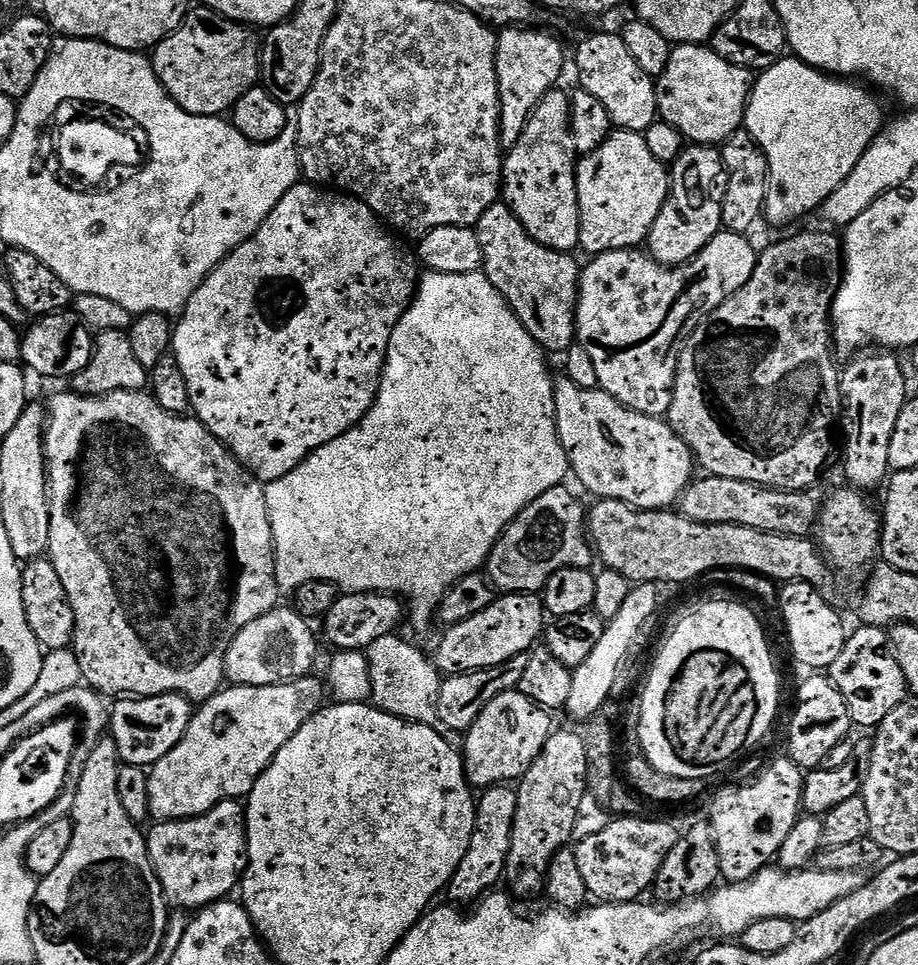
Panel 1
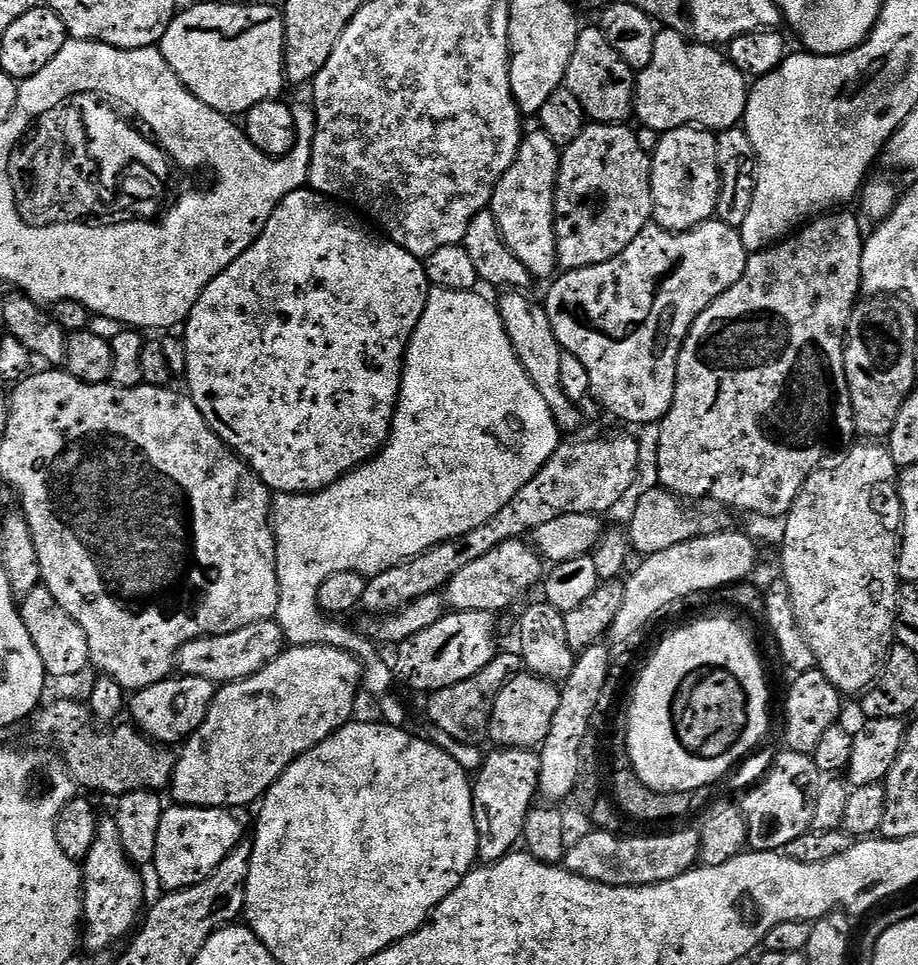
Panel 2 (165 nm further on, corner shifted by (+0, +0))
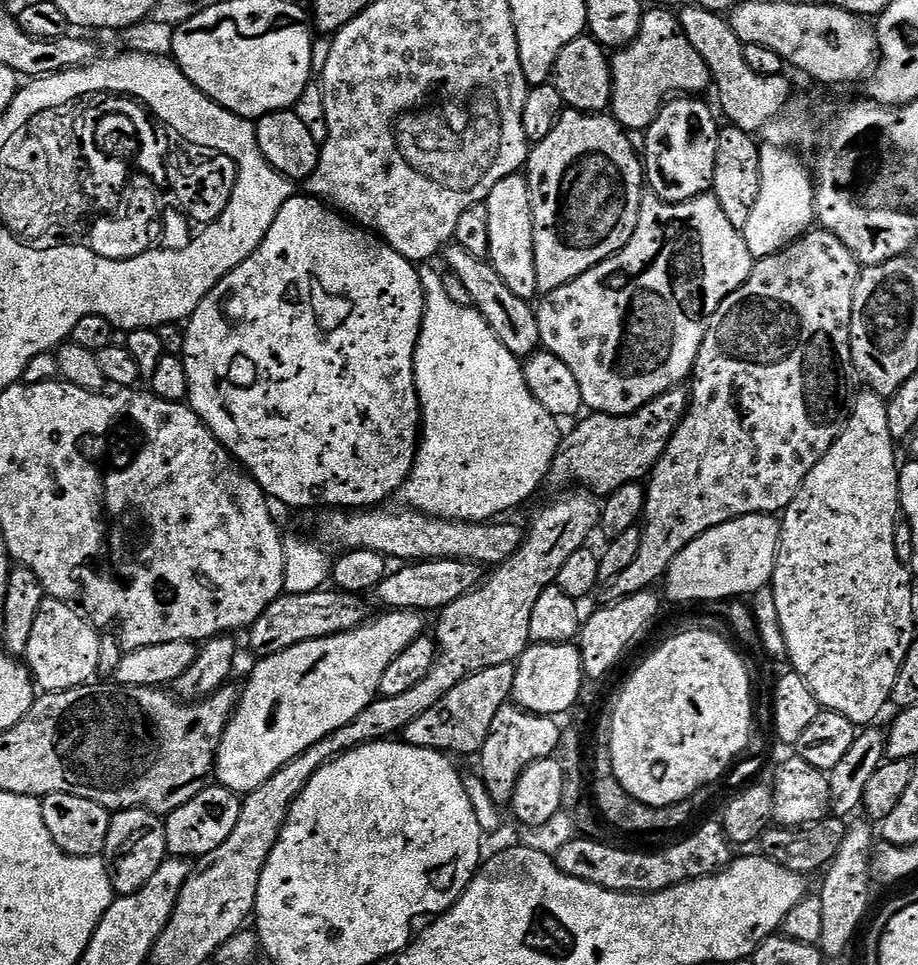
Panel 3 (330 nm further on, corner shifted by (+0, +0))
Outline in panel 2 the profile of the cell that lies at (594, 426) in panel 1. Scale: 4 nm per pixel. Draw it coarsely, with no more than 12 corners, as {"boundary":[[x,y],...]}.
{"boundary":[[524,290],[498,300],[506,334],[530,382],[565,433],[577,401],[558,378],[562,351],[548,311]]}

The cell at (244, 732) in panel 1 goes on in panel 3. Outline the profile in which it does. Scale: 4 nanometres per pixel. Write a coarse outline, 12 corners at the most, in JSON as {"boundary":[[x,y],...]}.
{"boundary":[[384,616],[257,659],[214,780],[258,790],[354,722],[425,631]]}

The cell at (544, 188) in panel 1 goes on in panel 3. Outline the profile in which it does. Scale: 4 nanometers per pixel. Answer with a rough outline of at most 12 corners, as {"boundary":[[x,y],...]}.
{"boundary":[[523,175],[484,201],[487,261],[502,282],[537,299],[534,214]]}

